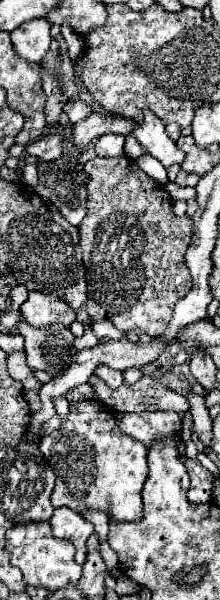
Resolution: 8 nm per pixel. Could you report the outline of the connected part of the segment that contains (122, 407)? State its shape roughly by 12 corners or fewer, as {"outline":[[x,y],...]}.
{"outline":[[91,376],[115,412],[189,410],[189,402],[151,376],[111,390]]}

